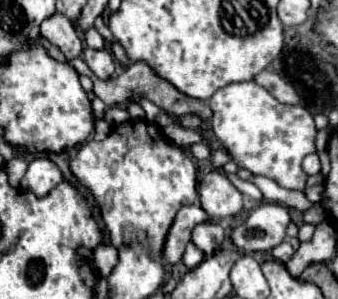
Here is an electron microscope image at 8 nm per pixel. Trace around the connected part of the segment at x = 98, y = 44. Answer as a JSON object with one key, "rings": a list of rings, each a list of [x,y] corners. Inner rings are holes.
{"rings":[[[89,28],[85,34],[85,42],[89,48],[93,50],[105,50],[105,40],[99,36],[99,32],[95,28]]]}

